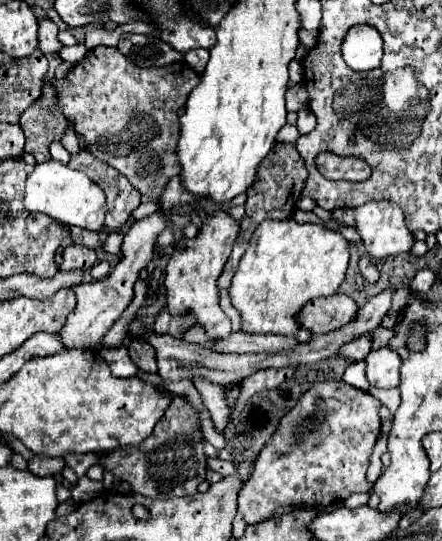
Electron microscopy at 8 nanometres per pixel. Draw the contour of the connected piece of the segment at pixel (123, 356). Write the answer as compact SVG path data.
M122 345L120 347L102 347L98 353L110 365L112 375L116 375L116 377L134 377L136 375L138 367L132 363L126 347L122 347Z

